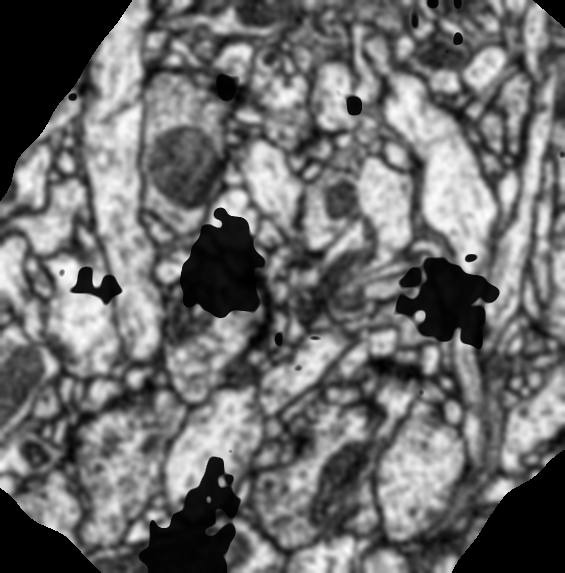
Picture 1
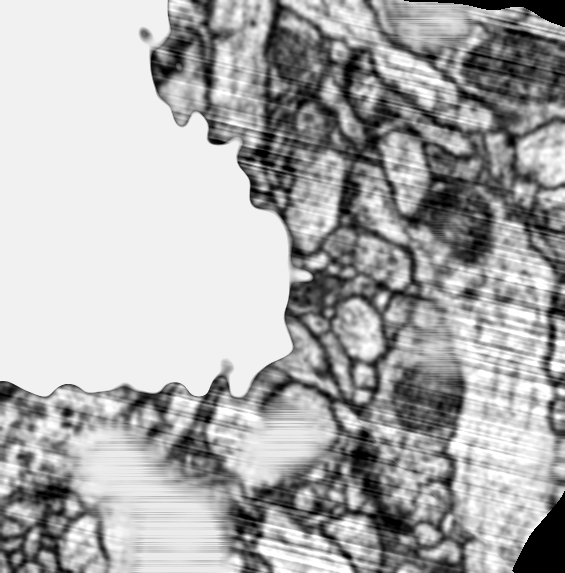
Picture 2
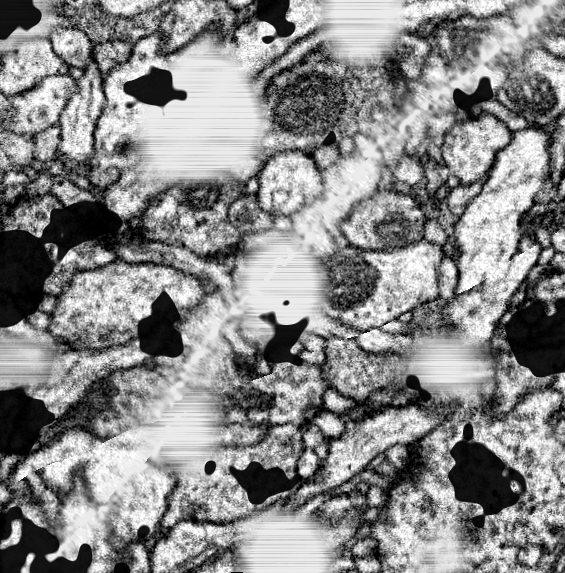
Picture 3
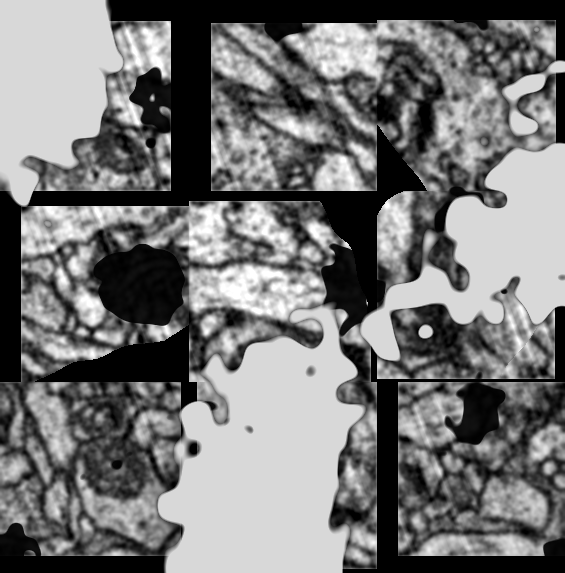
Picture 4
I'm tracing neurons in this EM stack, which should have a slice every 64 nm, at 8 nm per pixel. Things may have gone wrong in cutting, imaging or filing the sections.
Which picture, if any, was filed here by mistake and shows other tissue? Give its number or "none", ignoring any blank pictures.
none

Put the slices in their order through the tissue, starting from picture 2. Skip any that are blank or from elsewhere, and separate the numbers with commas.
2, 3, 4, 1

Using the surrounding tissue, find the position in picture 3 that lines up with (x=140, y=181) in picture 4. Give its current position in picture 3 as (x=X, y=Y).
(x=234, y=194)

